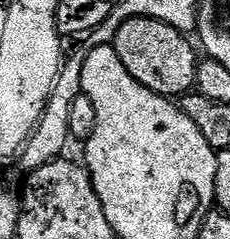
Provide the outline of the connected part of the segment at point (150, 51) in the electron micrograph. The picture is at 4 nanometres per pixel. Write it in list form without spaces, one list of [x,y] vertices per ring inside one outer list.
[[[134,17],[121,23],[113,44],[121,63],[125,63],[125,71],[129,71],[137,83],[162,97],[178,99],[195,87],[196,46],[191,46],[187,40],[179,30],[157,19]]]

